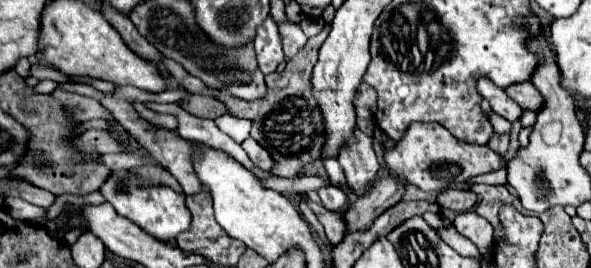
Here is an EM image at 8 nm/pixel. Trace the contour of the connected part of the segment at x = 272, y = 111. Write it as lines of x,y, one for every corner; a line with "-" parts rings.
325,25
325,29
317,37
311,37
299,55
287,61
287,67
283,73
267,75
265,81
267,81
269,93
263,99
247,103
229,93
223,93
219,97
225,101
225,105
231,109
235,117
245,117
253,121
251,137
259,145
267,147
267,151
275,157
277,165
273,173
279,177
297,177
301,175
305,165
319,159
319,149
323,145
323,123
321,123
315,99
311,97
307,85
309,85
311,69
319,57
319,47
323,45
327,33
329,33
329,25

